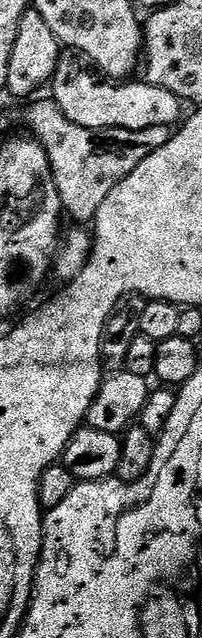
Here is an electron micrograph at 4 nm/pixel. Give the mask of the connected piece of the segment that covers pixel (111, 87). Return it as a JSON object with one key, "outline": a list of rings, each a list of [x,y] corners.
{"outline":[[[65,48],[51,81],[51,89],[53,88],[51,98],[75,123],[91,130],[103,130],[104,128],[147,130],[151,126],[177,126],[182,123],[183,102],[175,94],[171,94],[171,90],[163,90],[163,86],[155,86],[148,82],[129,83],[133,82],[118,82],[106,76],[91,58],[87,58],[87,54],[76,52],[73,48]]]}

